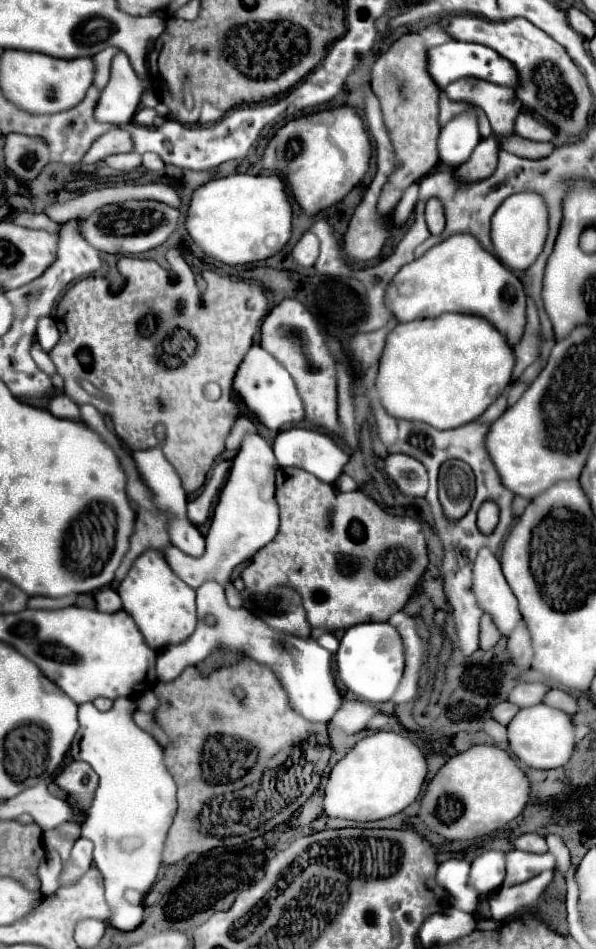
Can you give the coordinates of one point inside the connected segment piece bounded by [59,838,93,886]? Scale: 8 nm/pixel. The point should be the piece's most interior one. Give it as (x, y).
(75, 868)

